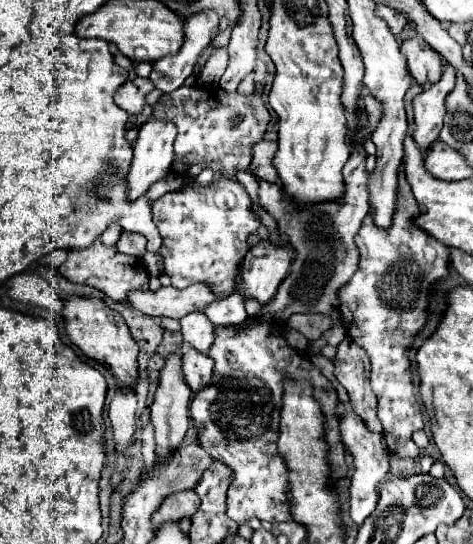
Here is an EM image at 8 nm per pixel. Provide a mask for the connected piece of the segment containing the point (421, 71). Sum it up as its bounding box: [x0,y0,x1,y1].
[401,37,443,85]

